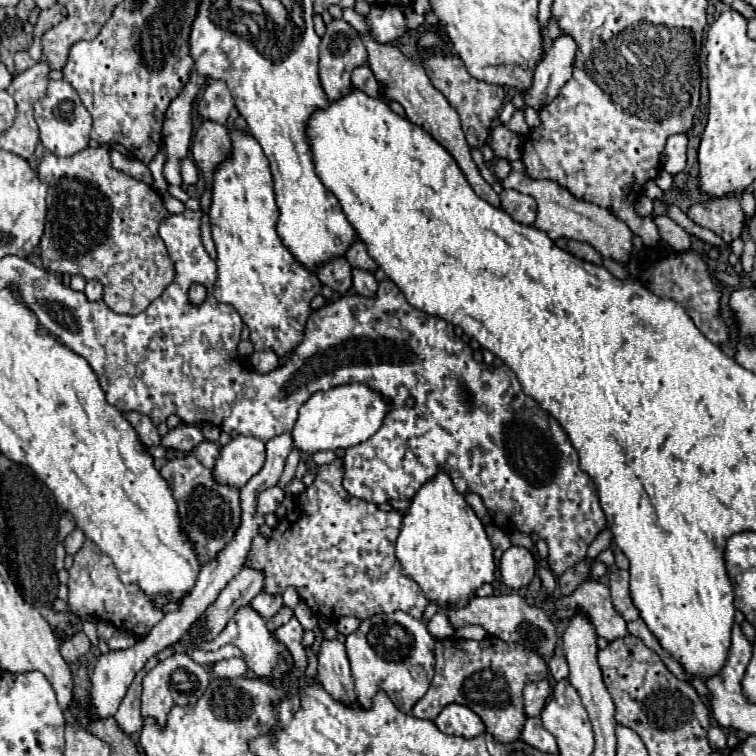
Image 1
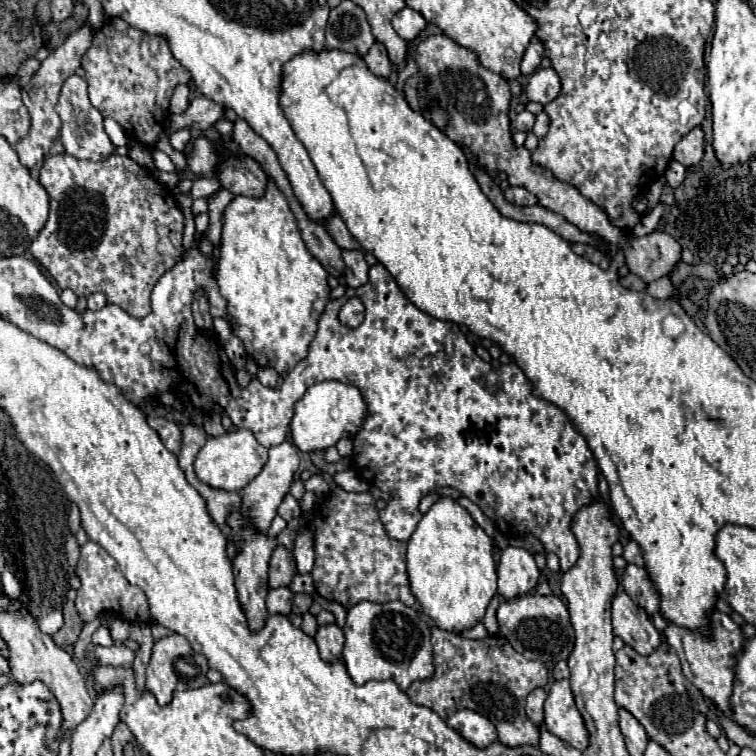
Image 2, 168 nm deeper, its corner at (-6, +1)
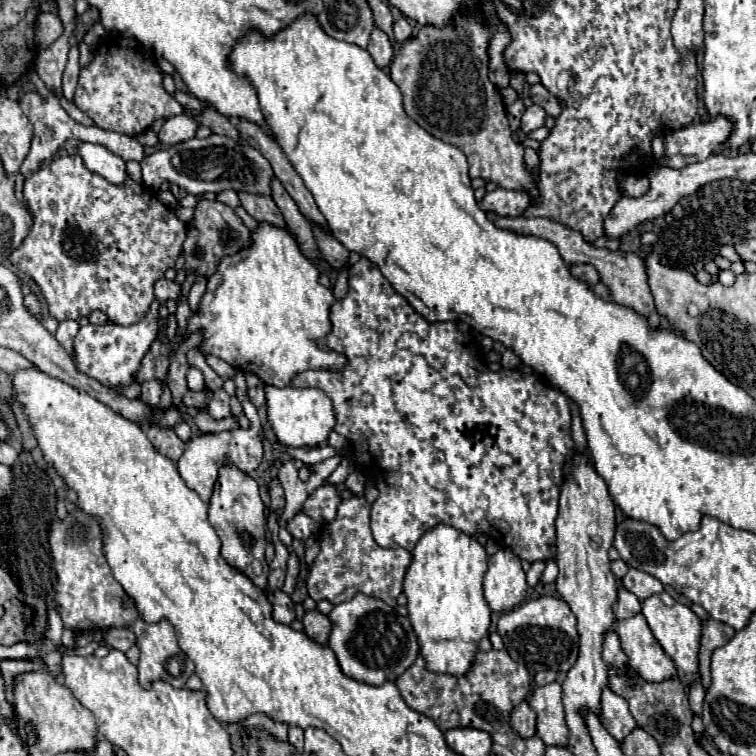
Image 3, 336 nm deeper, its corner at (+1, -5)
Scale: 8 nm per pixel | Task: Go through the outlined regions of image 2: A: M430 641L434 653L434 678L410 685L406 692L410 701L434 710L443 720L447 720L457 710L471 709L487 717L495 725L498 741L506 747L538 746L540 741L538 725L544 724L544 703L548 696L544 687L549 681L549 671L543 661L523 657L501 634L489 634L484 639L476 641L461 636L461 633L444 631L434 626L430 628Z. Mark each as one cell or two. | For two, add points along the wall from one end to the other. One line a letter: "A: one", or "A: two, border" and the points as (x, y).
A: two, border (543, 687), (537, 686), (525, 699), (526, 716), (537, 725)

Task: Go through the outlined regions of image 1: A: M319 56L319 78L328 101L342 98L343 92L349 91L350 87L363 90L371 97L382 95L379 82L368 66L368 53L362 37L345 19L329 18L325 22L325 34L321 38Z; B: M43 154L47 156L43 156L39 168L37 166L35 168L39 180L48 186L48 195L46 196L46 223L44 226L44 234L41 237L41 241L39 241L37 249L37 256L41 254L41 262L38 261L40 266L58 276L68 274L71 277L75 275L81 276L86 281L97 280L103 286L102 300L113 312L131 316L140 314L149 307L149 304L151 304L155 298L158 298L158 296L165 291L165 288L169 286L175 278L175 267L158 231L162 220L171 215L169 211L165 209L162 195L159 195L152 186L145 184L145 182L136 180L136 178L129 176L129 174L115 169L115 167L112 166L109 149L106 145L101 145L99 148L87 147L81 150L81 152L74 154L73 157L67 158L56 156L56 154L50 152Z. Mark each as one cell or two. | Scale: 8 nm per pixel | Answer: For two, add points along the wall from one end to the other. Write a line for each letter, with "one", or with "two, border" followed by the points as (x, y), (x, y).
A: two, border (367, 64), (362, 63), (358, 65), (350, 73), (350, 83), (352, 86)
B: one

